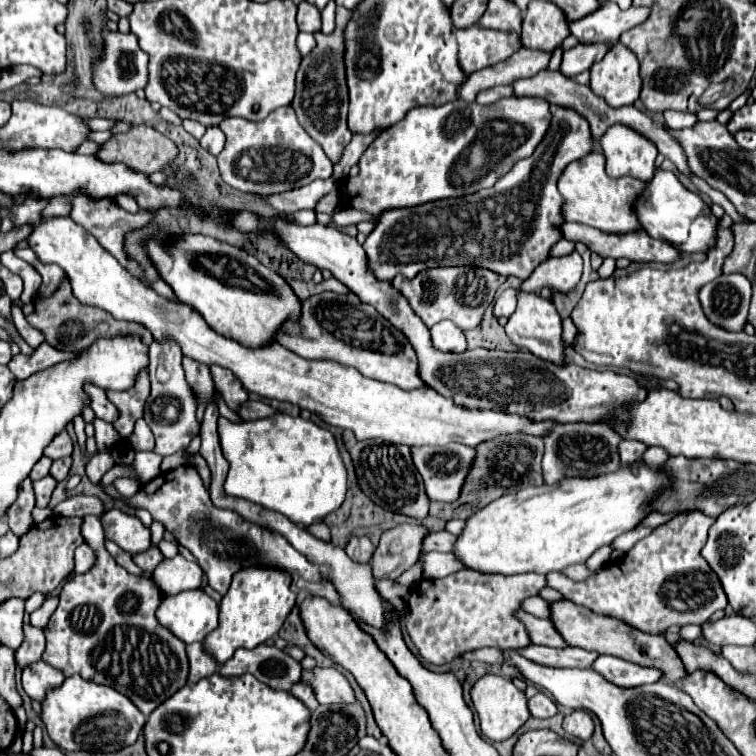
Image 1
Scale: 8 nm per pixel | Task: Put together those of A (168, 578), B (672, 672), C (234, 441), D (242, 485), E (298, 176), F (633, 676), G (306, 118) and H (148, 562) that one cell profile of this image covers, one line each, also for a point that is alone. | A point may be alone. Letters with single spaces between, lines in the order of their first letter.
A
B
C D
E
F
G
H

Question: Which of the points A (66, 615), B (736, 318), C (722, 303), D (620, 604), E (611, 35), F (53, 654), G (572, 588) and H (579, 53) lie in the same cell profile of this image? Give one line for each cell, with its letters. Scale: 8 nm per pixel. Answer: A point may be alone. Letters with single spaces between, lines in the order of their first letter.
A F
B C
D G
E
H

